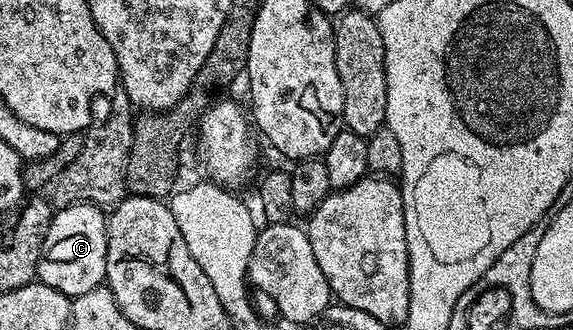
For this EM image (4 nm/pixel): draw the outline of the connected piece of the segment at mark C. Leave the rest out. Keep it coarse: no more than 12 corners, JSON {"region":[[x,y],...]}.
{"region":[[103,208],[52,214],[39,284],[69,299],[105,284]]}

